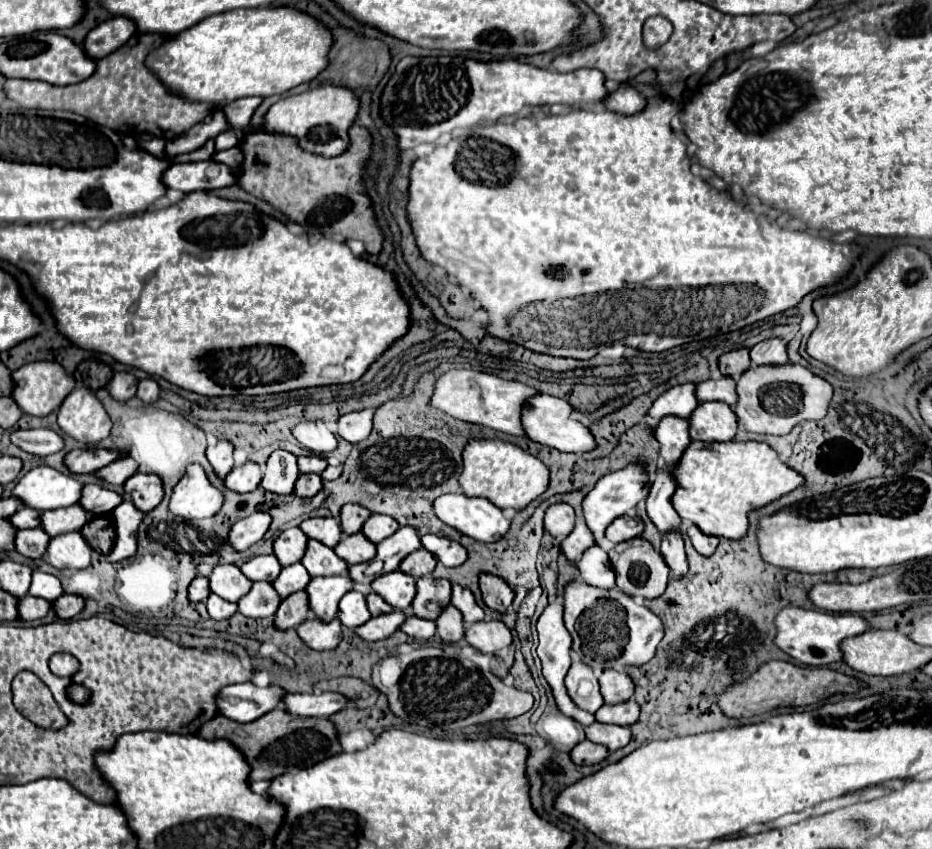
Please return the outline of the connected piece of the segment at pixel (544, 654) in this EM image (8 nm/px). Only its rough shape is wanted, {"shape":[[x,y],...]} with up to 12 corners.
{"shape":[[553,601],[537,619],[537,655],[563,715],[583,727],[595,721],[563,685],[571,635],[563,605]]}

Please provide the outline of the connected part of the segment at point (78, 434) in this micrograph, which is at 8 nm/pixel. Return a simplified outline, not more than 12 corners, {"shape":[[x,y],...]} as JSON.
{"shape":[[79,385],[59,407],[59,427],[87,445],[103,441],[111,419]]}

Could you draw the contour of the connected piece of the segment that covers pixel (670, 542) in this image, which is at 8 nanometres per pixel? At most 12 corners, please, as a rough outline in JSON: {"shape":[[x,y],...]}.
{"shape":[[683,531],[663,535],[661,553],[671,575],[687,571]]}

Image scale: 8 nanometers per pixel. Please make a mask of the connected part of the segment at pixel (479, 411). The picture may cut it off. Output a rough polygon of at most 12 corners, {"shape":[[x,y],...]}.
{"shape":[[453,369],[431,405],[527,437],[521,413],[541,391],[479,371]]}

